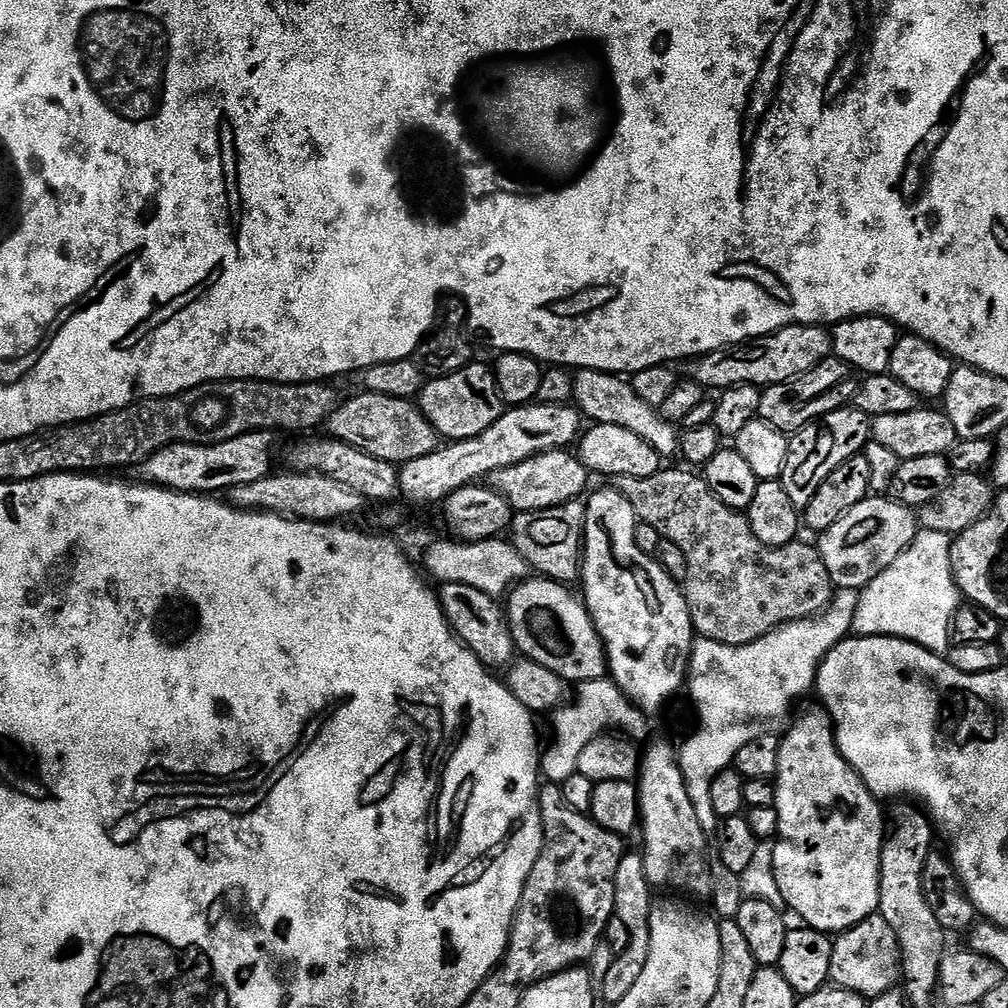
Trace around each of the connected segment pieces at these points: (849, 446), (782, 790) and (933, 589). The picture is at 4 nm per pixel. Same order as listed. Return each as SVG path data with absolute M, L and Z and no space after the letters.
M845 406L827 412L814 423L791 433L786 466L782 466L779 482L786 494L790 494L790 502L794 502L796 509L803 510L808 505L810 498L814 498L814 493L818 491L818 486L822 486L826 477L837 466L842 466L846 458L861 455L869 439L870 417L858 411L855 406Z
M817 706L802 713L793 722L792 729L783 733L774 783L778 839L773 850L773 870L785 905L792 907L807 927L829 934L839 934L868 916L877 915L886 812L883 807L880 809L881 801L864 785L846 758L842 758L836 745L832 718L823 707Z
M917 531L911 546L860 592L852 632L871 638L896 636L931 652L947 653L954 640L952 619L962 603L952 573L952 541L941 532Z

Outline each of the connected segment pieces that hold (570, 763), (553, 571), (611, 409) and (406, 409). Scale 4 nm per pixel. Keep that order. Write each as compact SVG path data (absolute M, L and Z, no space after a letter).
M586 680L579 685L576 692L576 703L562 706L553 713L554 740L552 744L541 753L541 775L549 783L560 783L570 778L576 772L578 757L583 747L593 738L605 734L627 734L637 738L647 730L648 724L645 713L641 712L629 700L628 695L619 688L613 680Z
M583 499L571 500L557 508L517 512L510 525L510 541L518 554L541 577L557 580L565 586L579 581L582 576L582 549L584 546L584 506Z
M581 368L572 378L572 398L575 407L580 409L581 417L589 421L605 424L606 426L623 426L626 430L638 434L638 438L650 442L654 450L662 458L676 456L680 450L681 433L677 425L668 421L659 408L650 406L650 402L645 402L640 397L631 383L627 384L625 377L620 374L610 372L599 372L589 368Z
M367 390L361 393L361 396L352 396L349 400L341 399L328 415L326 432L331 439L361 448L366 454L374 454L374 458L382 458L382 462L397 466L414 462L414 458L423 458L441 447L442 437L436 433L434 426L430 426L419 403Z

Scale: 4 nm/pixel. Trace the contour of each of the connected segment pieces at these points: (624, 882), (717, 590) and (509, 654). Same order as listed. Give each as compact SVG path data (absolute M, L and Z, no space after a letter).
M629 851L618 862L618 874L614 878L614 902L616 903L615 919L624 929L628 941L626 950L613 955L610 970L606 970L606 974L598 980L599 995L603 1003L605 1000L608 1006L622 1002L622 998L626 998L630 990L634 990L634 982L638 982L650 952L650 914L654 903L654 889L644 873L644 857L639 851Z
M665 467L650 474L650 478L615 477L615 487L634 506L641 524L654 526L661 538L674 542L686 554L688 577L682 581L684 597L690 606L692 626L697 637L741 648L762 638L766 633L795 620L818 616L832 600L834 585L820 556L819 547L793 542L781 548L767 548L754 534L743 511L726 506L710 490L703 475L683 472L680 468Z
M462 582L441 583L438 588L438 599L452 633L459 638L461 644L469 648L483 662L485 668L507 669L517 655L518 649L508 625L505 605L477 587L464 585Z

